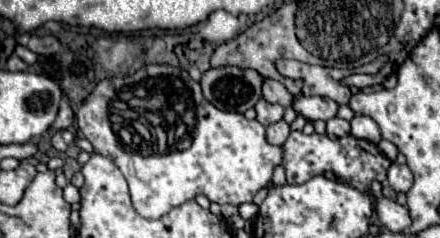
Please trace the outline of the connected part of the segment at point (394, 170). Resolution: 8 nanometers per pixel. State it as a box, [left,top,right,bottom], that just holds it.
[388,164,412,192]

